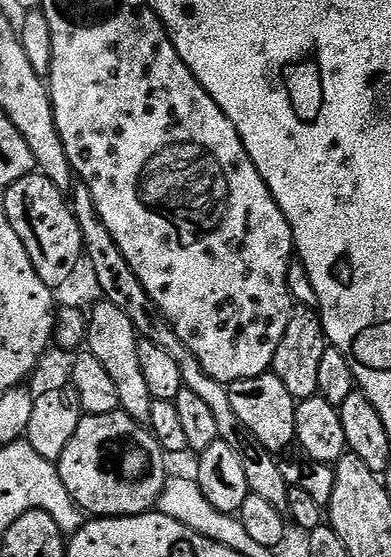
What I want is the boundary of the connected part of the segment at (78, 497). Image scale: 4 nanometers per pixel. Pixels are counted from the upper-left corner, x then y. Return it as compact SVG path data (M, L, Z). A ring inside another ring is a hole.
M122 411L106 415L85 415L78 423L78 431L74 431L74 439L66 443L66 451L62 451L58 468L62 475L62 483L66 483L66 491L70 491L76 504L85 514L93 518L101 517L137 517L143 513L153 512L157 508L160 496L167 483L170 470L164 466L166 454L155 437L141 422L135 421Z

